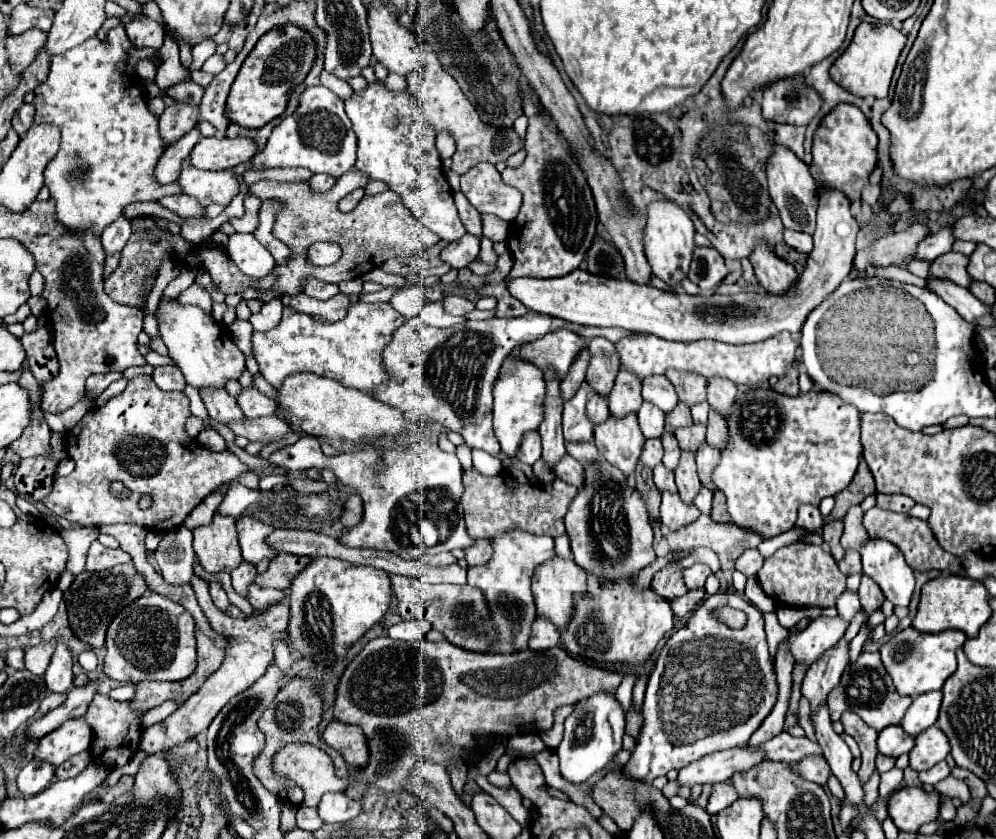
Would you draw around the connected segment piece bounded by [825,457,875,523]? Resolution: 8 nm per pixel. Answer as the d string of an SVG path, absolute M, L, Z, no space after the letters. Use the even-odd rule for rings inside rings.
M861 457L861 463L859 463L859 469L853 477L853 483L849 487L845 487L845 491L839 491L835 495L835 509L829 517L825 517L825 523L827 521L833 521L833 519L841 519L845 515L845 511L851 507L851 505L857 505L861 503L867 495L871 495L875 491L875 481L873 481L873 475L865 463L865 459Z

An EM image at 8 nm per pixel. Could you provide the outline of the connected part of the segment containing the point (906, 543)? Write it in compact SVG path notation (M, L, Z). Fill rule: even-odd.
M873 507L873 509L869 509L865 513L863 525L865 525L869 537L873 537L873 539L889 539L891 543L895 543L903 551L905 561L913 569L919 569L919 571L929 571L929 569L947 571L949 565L951 565L951 561L953 561L953 573L959 573L959 569L961 569L959 557L955 557L955 555L951 555L951 553L947 553L945 549L939 547L939 543L937 543L933 531L929 529L929 523L927 521L909 517L905 513L893 513L893 511L885 511L885 509Z

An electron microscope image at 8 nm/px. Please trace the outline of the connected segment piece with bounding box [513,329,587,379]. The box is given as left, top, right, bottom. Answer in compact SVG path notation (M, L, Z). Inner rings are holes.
M557 329L557 331L551 331L549 335L533 341L533 343L525 343L525 345L517 347L513 351L513 355L521 357L521 359L529 359L531 363L541 367L543 371L547 367L555 367L559 379L563 379L567 375L573 359L577 357L581 347L585 347L585 345L587 343L579 335L575 335L573 331Z

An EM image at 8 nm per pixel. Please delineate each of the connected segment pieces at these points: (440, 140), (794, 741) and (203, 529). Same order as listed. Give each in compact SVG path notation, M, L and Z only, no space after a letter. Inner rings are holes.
M439 131L439 135L437 135L437 151L439 151L439 155L443 159L447 159L447 157L451 157L455 153L455 139L453 139L451 133L447 133L447 131L441 133Z
M781 733L773 737L769 743L761 743L753 749L763 749L767 753L767 759L771 761L801 761L811 755L823 755L817 741L811 741L809 737L791 737L789 733Z
M215 511L209 525L199 525L193 529L193 549L201 567L207 573L219 573L223 569L233 569L241 563L241 547L235 527L235 517L221 515Z

